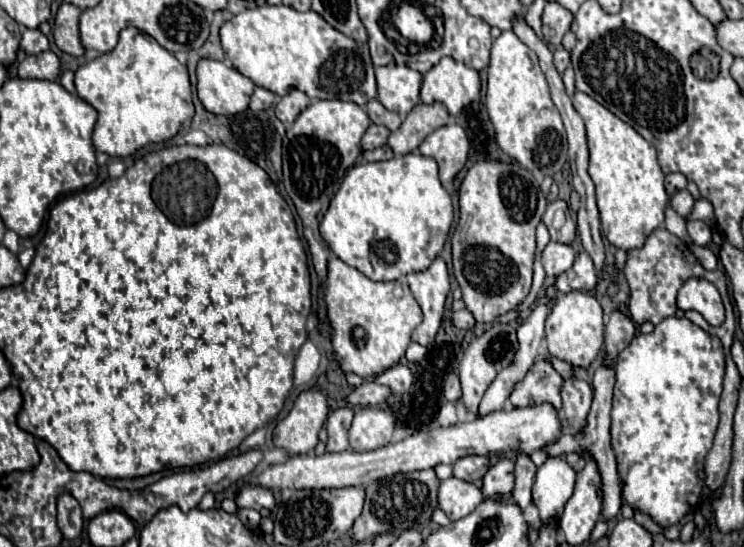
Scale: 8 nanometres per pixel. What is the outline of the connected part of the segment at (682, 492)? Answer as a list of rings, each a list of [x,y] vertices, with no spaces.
[[[668,317],[654,327],[656,331],[636,335],[618,355],[616,385],[612,399],[612,449],[618,461],[618,475],[624,481],[622,497],[634,509],[648,513],[660,527],[678,525],[696,505],[704,483],[696,471],[702,467],[718,429],[718,399],[722,393],[724,353],[718,337],[702,331],[690,319]]]

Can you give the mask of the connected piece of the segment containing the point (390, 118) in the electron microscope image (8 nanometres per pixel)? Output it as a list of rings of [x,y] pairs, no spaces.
[[[370,99],[366,109],[368,109],[368,115],[370,115],[372,123],[376,123],[376,125],[384,125],[384,127],[388,127],[390,131],[398,129],[400,123],[402,123],[402,119],[400,119],[396,113],[388,111],[378,99]]]

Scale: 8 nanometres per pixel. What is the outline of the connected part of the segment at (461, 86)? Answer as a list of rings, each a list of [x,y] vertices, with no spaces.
[[[444,57],[434,65],[422,81],[420,99],[424,103],[440,101],[452,117],[458,117],[464,107],[480,99],[480,75],[452,57]]]

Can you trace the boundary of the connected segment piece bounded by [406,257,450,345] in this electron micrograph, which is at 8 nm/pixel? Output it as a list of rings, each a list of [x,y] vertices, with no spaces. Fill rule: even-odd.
[[[438,257],[426,271],[410,273],[406,279],[408,279],[414,299],[418,301],[418,305],[424,313],[424,321],[414,329],[412,341],[416,341],[420,345],[428,345],[434,341],[434,337],[438,333],[438,327],[444,317],[446,295],[450,291],[446,263],[444,263],[444,259]]]

